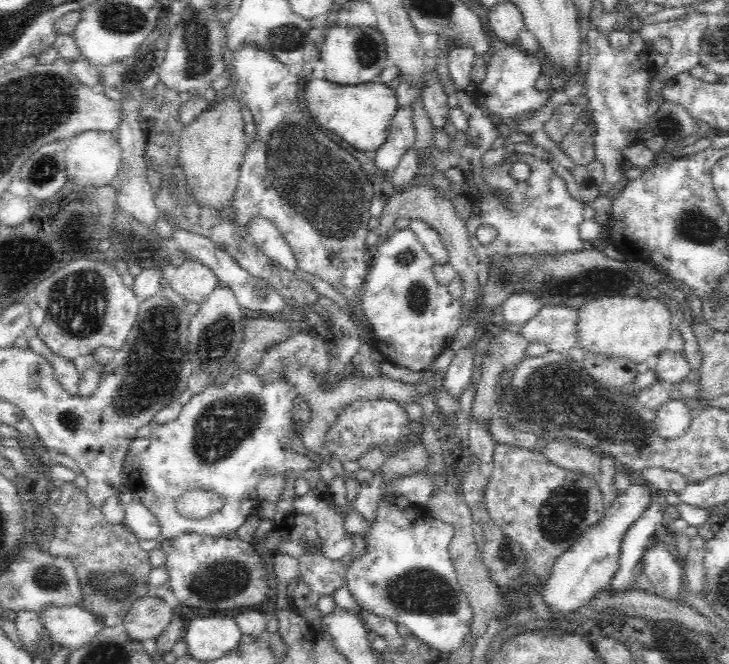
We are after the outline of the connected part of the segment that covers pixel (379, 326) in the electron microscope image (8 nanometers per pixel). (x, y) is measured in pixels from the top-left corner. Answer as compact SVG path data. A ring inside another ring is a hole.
M409 227L392 234L382 246L378 246L378 251L370 260L359 303L362 314L370 324L372 346L381 353L384 362L409 368L412 372L423 372L431 368L440 352L451 346L463 318L464 305L450 295L447 286L442 287L436 282L433 275L436 265Z

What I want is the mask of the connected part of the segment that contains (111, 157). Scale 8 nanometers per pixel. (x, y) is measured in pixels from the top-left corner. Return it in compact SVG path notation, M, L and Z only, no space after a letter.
M91 130L81 132L78 136L68 141L69 145L65 154L65 172L68 172L67 179L80 184L80 186L94 186L97 189L112 185L114 178L121 172L123 160L119 137L116 133Z

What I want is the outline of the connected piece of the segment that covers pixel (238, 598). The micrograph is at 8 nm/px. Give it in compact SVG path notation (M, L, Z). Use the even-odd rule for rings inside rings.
M183 531L172 538L164 537L160 548L166 553L168 586L180 605L230 610L252 608L268 598L271 588L268 586L266 560L258 555L250 542Z

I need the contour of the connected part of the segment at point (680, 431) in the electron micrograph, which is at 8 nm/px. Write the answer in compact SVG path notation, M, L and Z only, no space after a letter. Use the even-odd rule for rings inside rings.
M668 401L657 412L658 434L668 440L681 437L689 429L694 414L684 401Z

